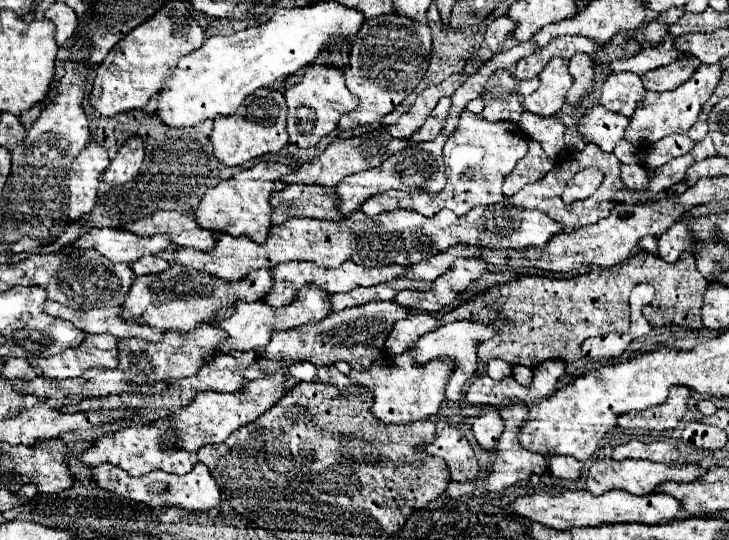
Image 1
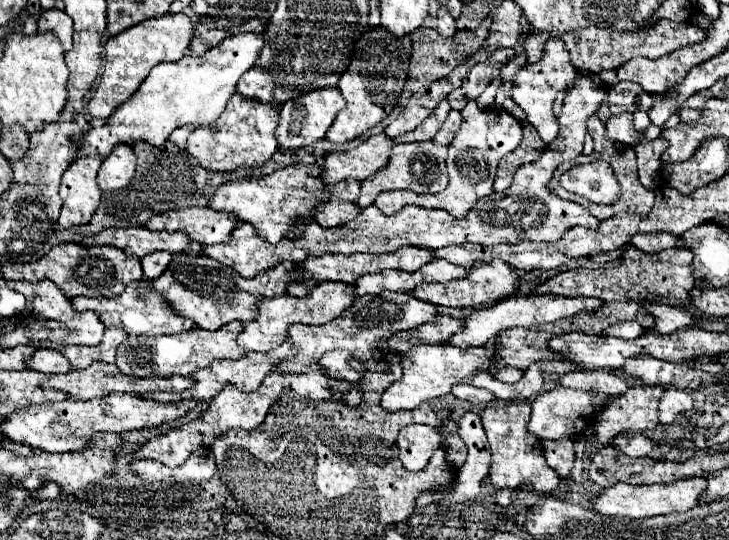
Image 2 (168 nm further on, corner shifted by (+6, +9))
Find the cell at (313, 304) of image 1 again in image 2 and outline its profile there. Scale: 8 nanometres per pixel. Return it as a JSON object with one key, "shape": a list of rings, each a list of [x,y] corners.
{"shape":[[[321,282],[321,286],[315,286],[313,292],[305,298],[293,298],[287,294],[269,298],[269,302],[257,304],[259,318],[245,324],[245,330],[239,334],[237,344],[247,350],[255,350],[255,352],[271,352],[289,338],[287,328],[291,324],[299,324],[299,322],[301,324],[327,324],[333,318],[341,316],[355,302],[357,302],[355,288],[351,284],[343,284],[343,282]]]}

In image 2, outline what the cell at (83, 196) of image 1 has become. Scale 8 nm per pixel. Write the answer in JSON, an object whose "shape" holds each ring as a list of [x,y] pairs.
{"shape":[[[85,156],[75,160],[69,170],[65,170],[61,180],[61,214],[59,226],[71,228],[87,224],[89,218],[95,214],[101,202],[101,190],[97,186],[97,172],[103,158]]]}

